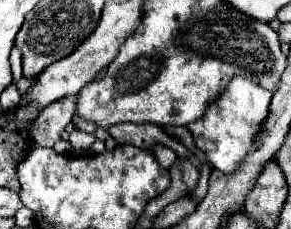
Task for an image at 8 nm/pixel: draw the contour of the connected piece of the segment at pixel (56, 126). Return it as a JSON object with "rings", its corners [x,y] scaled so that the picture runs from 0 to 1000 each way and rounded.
{"rings":[[[227,424],[220,441],[192,441],[192,450],[151,467],[151,476],[137,485],[131,520],[117,520],[117,528],[103,537],[103,555],[96,555],[96,590],[103,590],[110,624],[117,624],[124,642],[186,642],[186,624],[206,607],[220,555],[247,528],[247,511],[254,511],[247,476],[254,476],[254,467],[261,467],[261,424]]]}

